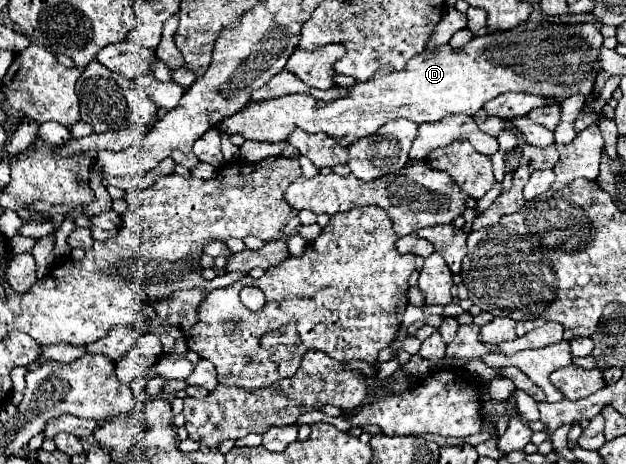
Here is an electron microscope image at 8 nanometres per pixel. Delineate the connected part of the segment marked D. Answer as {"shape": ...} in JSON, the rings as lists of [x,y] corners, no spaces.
{"shape":[[[536,24],[536,26],[516,26],[506,32],[490,32],[482,36],[474,36],[466,46],[454,50],[450,46],[440,46],[438,52],[432,54],[420,54],[412,58],[404,70],[390,72],[380,70],[374,74],[374,78],[366,84],[356,82],[350,88],[350,94],[338,100],[332,100],[328,104],[314,100],[306,94],[290,94],[276,100],[266,102],[250,102],[246,104],[238,114],[228,116],[220,122],[218,130],[226,134],[240,134],[246,140],[260,140],[260,142],[282,142],[288,138],[288,134],[294,130],[294,126],[300,126],[306,132],[324,132],[330,138],[338,140],[344,146],[354,144],[358,138],[364,138],[368,134],[374,134],[382,124],[386,124],[390,118],[408,118],[416,124],[422,122],[438,122],[448,114],[466,114],[474,116],[484,102],[506,94],[506,92],[522,92],[522,94],[536,94],[544,98],[556,98],[558,102],[564,100],[570,94],[582,94],[590,96],[592,88],[596,84],[596,76],[602,72],[600,68],[600,48],[602,48],[602,34],[592,24]]]}

